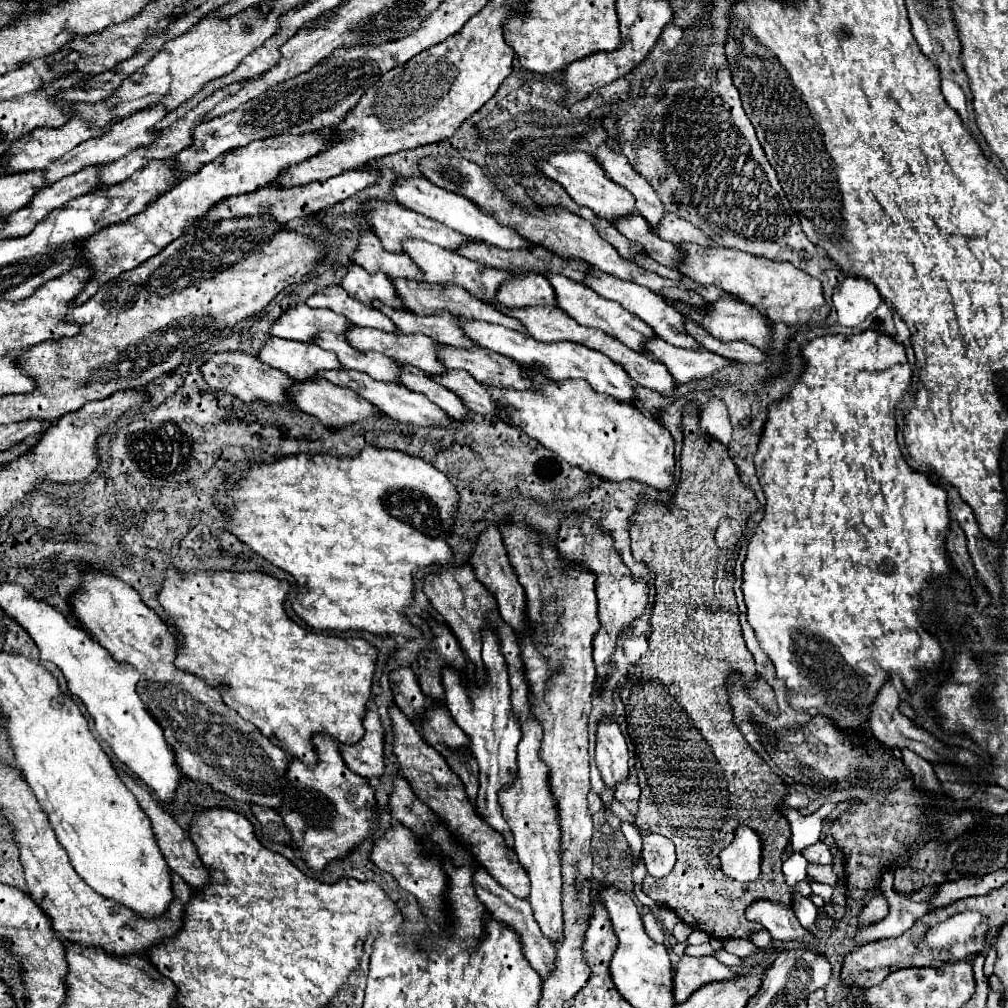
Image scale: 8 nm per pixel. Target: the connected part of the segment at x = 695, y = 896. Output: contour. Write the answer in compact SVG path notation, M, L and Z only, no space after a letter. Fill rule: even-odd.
M689 403L683 409L683 435L685 435L685 441L683 441L683 455L681 455L681 479L679 479L677 491L673 495L673 501L669 505L667 503L651 503L651 501L641 503L637 515L633 515L633 519L631 519L633 523L631 523L631 531L629 531L631 533L631 551L633 551L633 557L635 557L635 561L645 563L645 567L649 569L649 573L655 579L655 591L657 591L655 603L653 603L653 613L651 613L651 635L647 639L649 641L649 651L641 659L641 663L629 671L629 683L621 689L621 699L623 699L625 709L627 709L627 733L631 735L633 745L635 745L635 761L637 761L635 767L637 767L637 777L639 777L639 787L641 787L639 813L635 817L635 823L639 825L639 829L647 829L651 833L665 835L667 839L671 839L675 843L675 849L677 849L677 863L675 863L673 871L661 883L643 883L643 893L647 893L657 903L665 903L671 911L677 913L677 917L683 923L687 923L691 929L705 931L709 937L715 937L715 939L721 939L721 941L729 939L729 937L751 939L753 933L757 933L757 931L763 929L763 927L757 927L757 925L755 927L753 925L745 925L745 909L751 903L755 903L759 899L767 899L767 901L773 901L773 903L779 903L779 905L785 905L785 907L793 905L793 893L789 891L789 885L785 883L785 877L783 877L783 871L781 871L781 865L783 865L781 853L785 851L787 841L791 837L791 827L789 827L785 815L779 811L779 807L783 805L785 793L787 793L785 781L777 773L773 773L771 767L765 761L755 761L753 747L745 741L743 735L739 735L737 725L733 721L733 709L731 709L727 687L725 687L727 677L731 677L733 673L739 673L739 675L745 677L747 687L751 691L751 697L763 709L767 709L769 713L779 713L779 707L777 707L777 701L775 701L771 685L767 685L767 681L761 679L759 673L757 673L757 669L755 669L755 659L753 659L751 651L745 645L745 639L743 639L743 633L741 633L741 625L739 625L739 609L737 609L737 599L735 599L735 593L733 593L733 583L735 583L733 569L735 569L735 557L739 555L739 545L735 545L733 549L721 549L721 547L717 547L717 543L715 543L715 531L717 531L717 527L719 527L719 523L723 519L737 519L737 521L743 523L743 527L747 527L747 523L751 521L751 517L759 509L759 501L755 499L755 495L753 495L751 489L743 487L741 477L739 477L739 473L737 473L737 469L733 465L733 459L727 453L727 447L723 447L719 441L715 441L715 439L711 439L711 437L707 437L707 435L701 433L701 429L699 429L699 411L697 411L695 403ZM737 825L751 827L755 833L759 833L761 843L763 843L761 875L759 875L757 881L743 883L743 885L739 881L733 881L731 877L725 877L725 873L721 873L721 865L719 865L719 853L733 841Z

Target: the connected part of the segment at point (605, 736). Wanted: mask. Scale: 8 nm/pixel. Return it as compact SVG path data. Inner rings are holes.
M603 719L597 727L595 757L607 789L615 789L617 783L629 777L627 741L613 719Z

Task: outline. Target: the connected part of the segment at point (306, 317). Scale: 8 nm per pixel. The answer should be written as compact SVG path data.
M301 303L289 311L285 311L279 321L269 329L275 337L313 343L315 337L323 331L331 331L339 337L345 337L351 323L349 319L331 313L329 309L311 309L309 305Z

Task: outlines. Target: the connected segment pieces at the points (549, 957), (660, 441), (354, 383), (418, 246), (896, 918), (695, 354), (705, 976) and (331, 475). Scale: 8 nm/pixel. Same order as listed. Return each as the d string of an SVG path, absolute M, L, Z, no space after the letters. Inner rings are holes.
M477 865L475 867L475 873L473 873L473 887L475 887L475 893L479 897L479 901L487 907L487 911L493 915L495 921L501 921L505 923L507 927L511 927L519 937L521 937L521 947L523 947L523 955L527 957L529 965L539 973L541 979L547 979L549 973L553 973L553 965L555 965L555 945L543 937L535 917L533 917L533 909L529 905L529 901L523 901L523 899L517 899L513 893L509 893L505 887L501 887L489 873L485 867Z
M527 371L533 379L533 389L529 391L515 391L515 389L501 389L501 405L511 411L509 423L521 427L529 437L537 439L547 449L555 451L563 457L569 465L583 469L585 473L597 475L601 479L621 483L625 479L649 485L657 491L667 491L673 485L675 473L675 441L671 433L653 417L643 415L633 405L625 405L613 401L611 397L601 397L589 389L585 381L547 381L541 373Z
M333 369L333 371L321 371L321 377L325 377L327 381L353 389L355 393L359 393L363 399L371 401L383 415L401 421L401 423L409 423L409 425L417 425L417 427L449 427L453 425L453 417L441 413L441 409L437 409L437 405L433 405L431 401L427 401L421 393L409 391L403 385L393 385L393 383L383 383L383 381L373 381L369 375L365 373L357 373L351 369Z
M409 239L403 243L405 253L421 267L421 271L425 273L425 281L427 283L435 283L435 285L457 285L463 287L469 295L477 297L479 301L493 301L497 295L497 289L501 289L503 283L511 281L513 277L509 277L507 271L499 271L499 269L491 269L491 267L483 267L477 261L469 261L467 257L461 257L455 251L447 251L447 249L439 249L437 245L429 245L427 241L417 241L417 239Z
M887 869L881 877L881 893L889 901L889 915L885 919L881 919L879 923L875 923L873 927L857 929L855 947L867 945L869 941L875 941L875 939L889 939L889 937L901 935L917 919L921 919L923 915L927 915L933 909L927 903L919 905L919 903L913 903L913 901L905 901L901 895L897 895L893 891L893 871L895 869Z
M655 337L647 343L647 351L653 353L655 359L661 361L679 383L707 381L717 371L735 363L717 353L709 353L707 349L693 351L693 349L673 347L673 345L661 341L659 337Z
M685 955L679 965L675 967L673 975L673 995L677 1003L687 1001L699 987L707 985L709 981L723 981L735 979L737 973L731 967L717 961L713 955L709 957L689 957Z
M365 447L357 457L353 459L337 459L337 457L329 457L329 455L289 455L285 459L277 459L271 465L251 465L251 469L247 471L247 477L235 485L235 487L223 487L217 493L217 503L221 505L223 511L231 513L231 523L227 525L229 531L233 535L237 535L243 543L247 543L255 553L259 553L261 557L265 557L267 561L271 561L273 565L281 567L283 571L291 573L297 581L297 599L293 601L293 609L297 611L297 615L313 629L319 631L367 631L379 637L405 637L405 639L419 639L421 637L421 629L411 625L405 609L411 605L413 597L415 597L415 581L413 575L419 569L427 569L433 565L447 565L449 561L453 561L455 553L451 549L451 545L447 543L447 533L453 533L453 523L455 523L455 515L457 515L457 501L459 501L459 493L457 487L447 479L445 473L441 473L439 469L435 469L433 465L425 463L423 459L405 455L401 451L393 451L393 449L373 449L373 447Z

